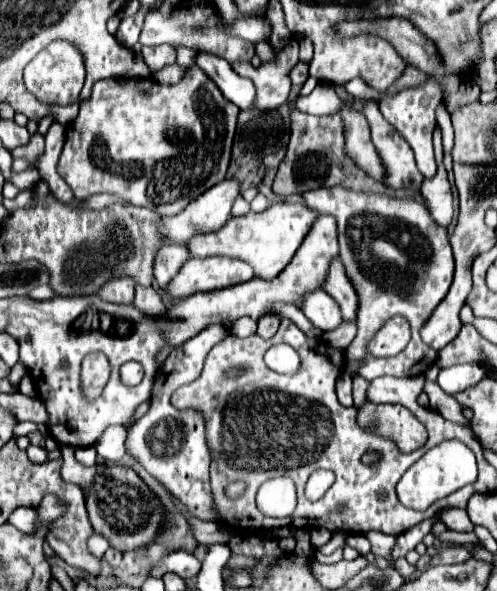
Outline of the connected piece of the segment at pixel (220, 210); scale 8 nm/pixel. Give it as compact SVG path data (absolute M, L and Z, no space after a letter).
M227 178L221 184L209 188L209 192L201 194L185 212L177 216L163 218L163 234L167 242L185 244L189 238L201 232L213 232L221 228L229 216L235 198L239 196L239 180Z

